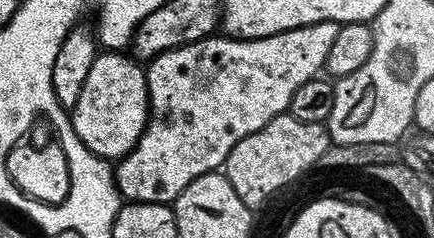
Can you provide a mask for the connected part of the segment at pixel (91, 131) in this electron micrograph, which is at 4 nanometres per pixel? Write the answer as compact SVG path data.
M98 53L91 64L91 72L87 72L87 80L83 80L83 92L79 92L79 100L71 108L73 127L83 140L83 144L93 154L106 160L120 160L130 154L149 123L149 80L147 70L140 61L134 60L128 53Z

